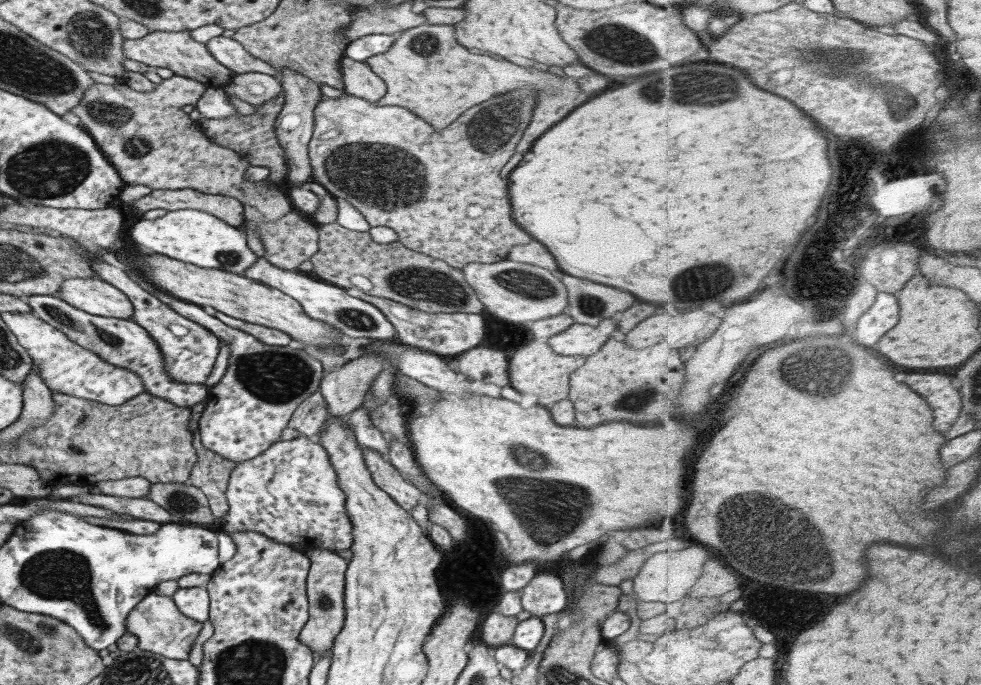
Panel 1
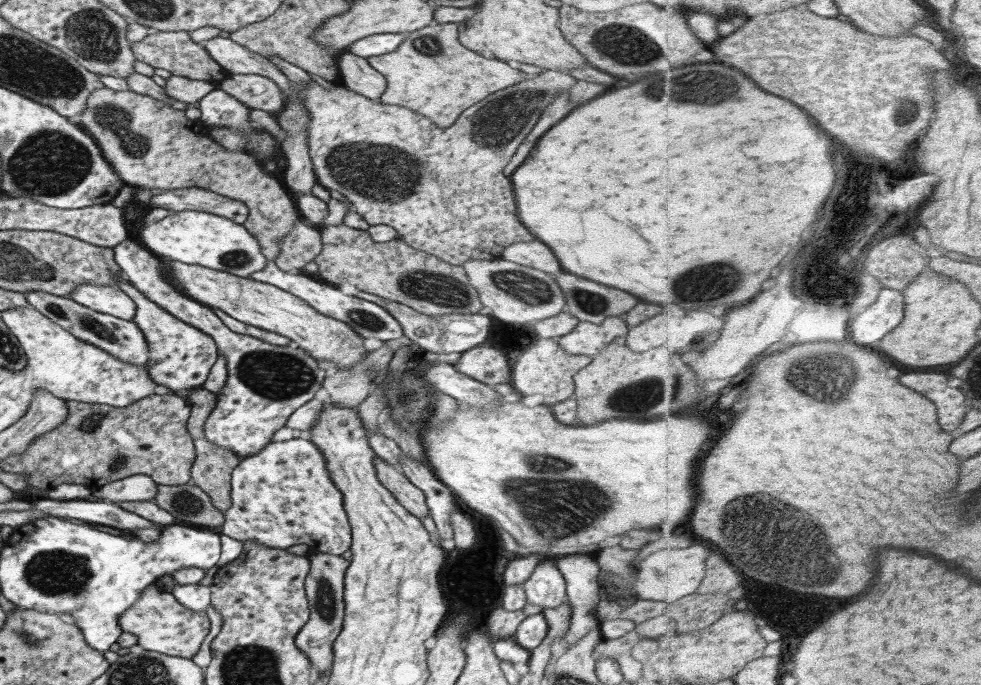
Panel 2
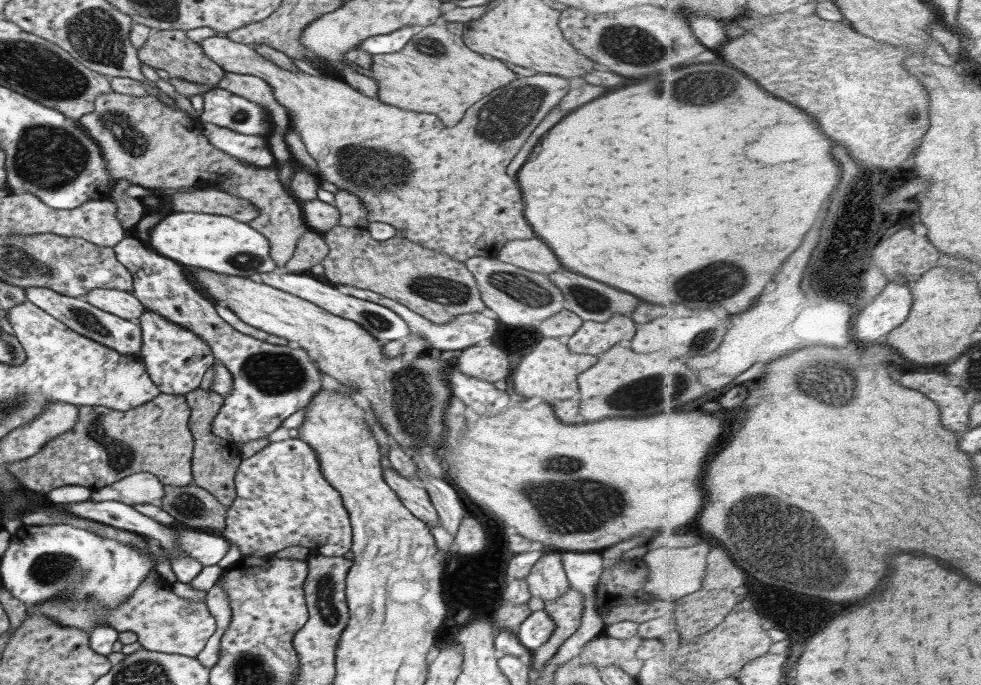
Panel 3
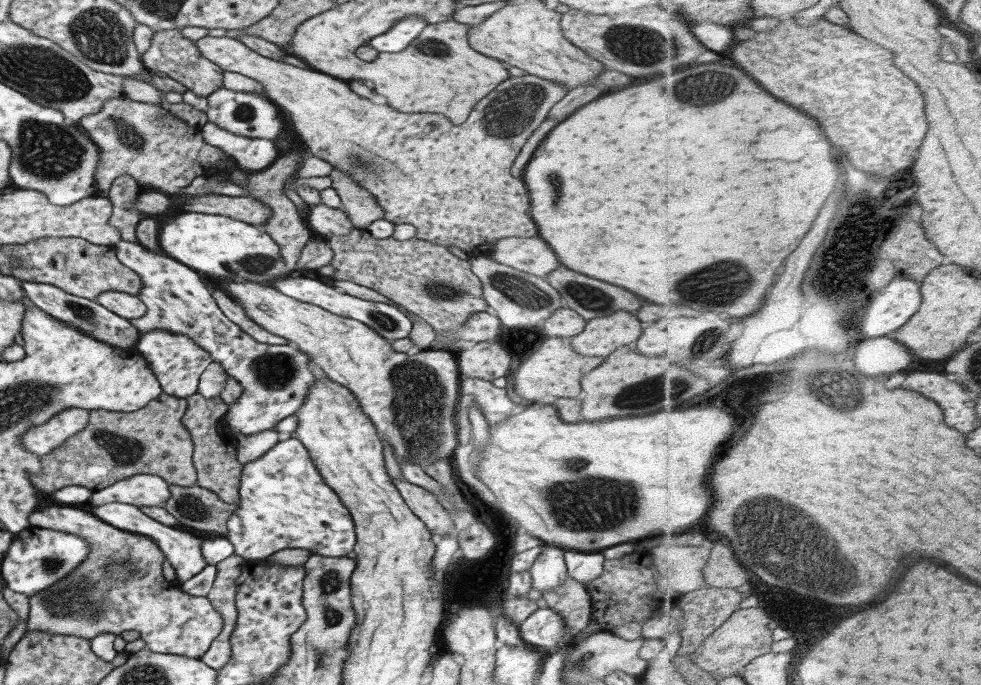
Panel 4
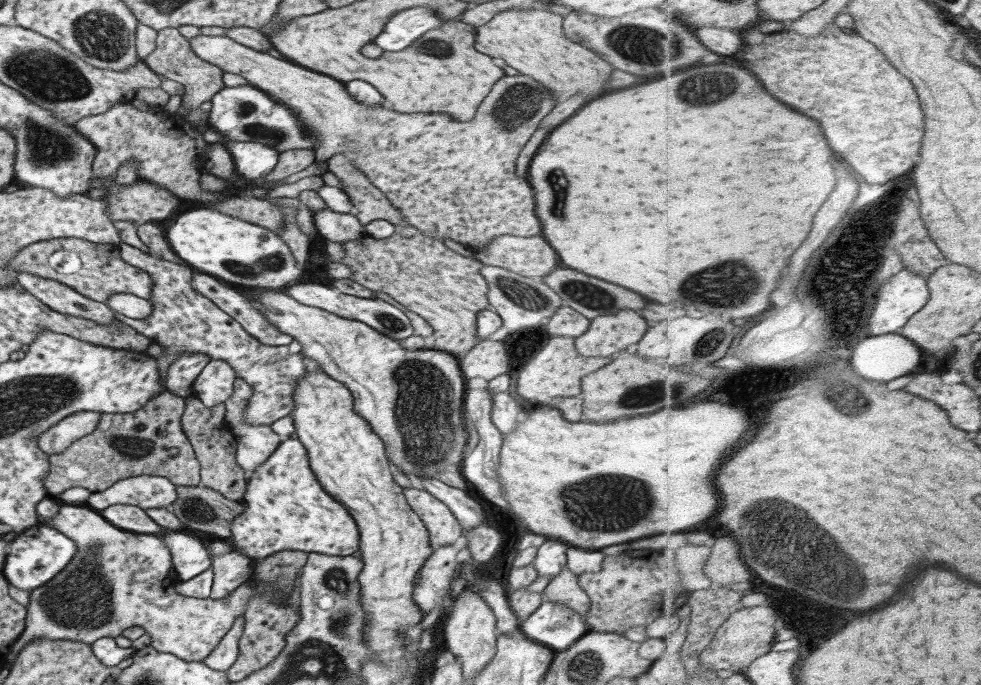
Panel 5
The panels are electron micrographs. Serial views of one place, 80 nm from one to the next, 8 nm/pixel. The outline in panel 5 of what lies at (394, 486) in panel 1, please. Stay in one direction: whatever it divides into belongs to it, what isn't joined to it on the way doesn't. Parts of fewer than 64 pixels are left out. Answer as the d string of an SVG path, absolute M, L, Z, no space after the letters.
M402 488L402 493L411 511L424 524L433 550L444 544L460 543L463 530L442 502L425 490Z

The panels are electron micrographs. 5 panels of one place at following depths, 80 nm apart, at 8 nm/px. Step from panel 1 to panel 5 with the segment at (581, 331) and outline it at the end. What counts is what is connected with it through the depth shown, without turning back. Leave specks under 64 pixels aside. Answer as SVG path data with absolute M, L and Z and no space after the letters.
M623 310L609 316L599 316L591 320L585 334L575 338L575 350L581 356L605 356L621 350L627 344L635 344L647 324L633 310Z

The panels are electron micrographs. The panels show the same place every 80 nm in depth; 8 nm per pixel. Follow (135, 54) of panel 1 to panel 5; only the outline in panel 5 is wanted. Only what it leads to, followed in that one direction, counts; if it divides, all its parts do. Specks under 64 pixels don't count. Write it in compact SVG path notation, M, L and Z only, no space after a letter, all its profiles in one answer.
M162 28L156 31L154 51L142 61L156 75L174 80L183 85L183 94L180 96L180 104L187 109L198 109L202 102L207 102L224 87L222 83L222 70L205 60L201 60L191 50L188 39L179 35L176 28Z

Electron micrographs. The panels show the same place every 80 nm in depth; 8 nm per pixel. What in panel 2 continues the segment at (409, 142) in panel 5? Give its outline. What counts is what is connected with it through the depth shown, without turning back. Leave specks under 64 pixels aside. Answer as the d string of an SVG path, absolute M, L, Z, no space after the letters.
M217 35L202 42L202 45L207 54L227 73L264 76L279 87L282 98L300 98L308 114L307 150L316 182L345 196L351 208L368 226L385 224L395 229L398 239L407 246L453 266L462 266L473 260L500 259L505 247L534 240L516 215L512 182L510 177L505 178L501 174L501 170L533 128L541 110L553 100L553 96L576 83L567 70L542 71L509 88L493 92L481 102L469 106L453 126L443 130L425 116L419 116L407 108L369 100L341 83L332 84L331 88L323 88L314 81L304 85L293 84L267 57L251 52L229 38Z

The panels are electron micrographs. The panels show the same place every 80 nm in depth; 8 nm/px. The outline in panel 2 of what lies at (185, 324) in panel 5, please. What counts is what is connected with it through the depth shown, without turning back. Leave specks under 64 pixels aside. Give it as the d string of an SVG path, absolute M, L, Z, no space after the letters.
M123 240L112 248L113 262L119 266L126 281L135 291L155 303L177 320L191 325L210 336L218 355L226 360L227 378L216 393L216 403L203 423L206 439L218 447L230 450L239 458L255 454L271 441L272 434L283 427L287 417L313 398L322 386L324 371L299 347L290 348L267 344L262 340L229 330L215 311L191 300L179 292L163 272L163 260L147 252L133 240Z

